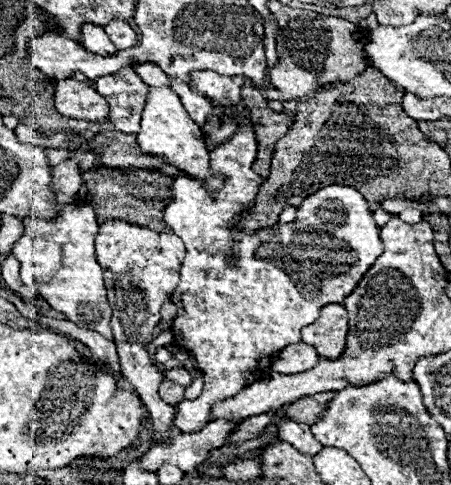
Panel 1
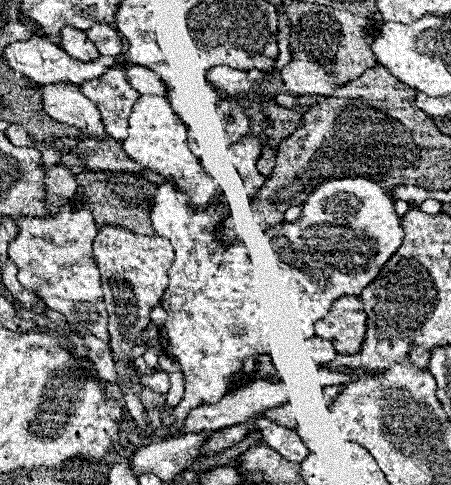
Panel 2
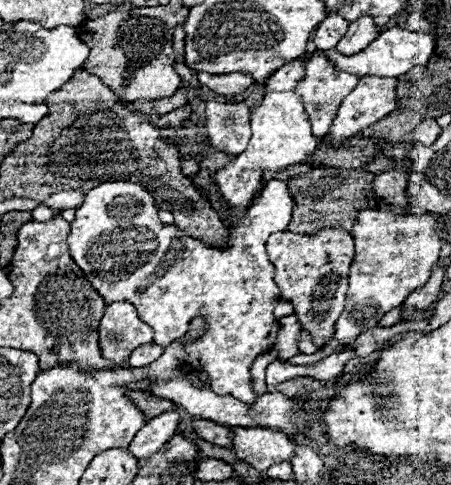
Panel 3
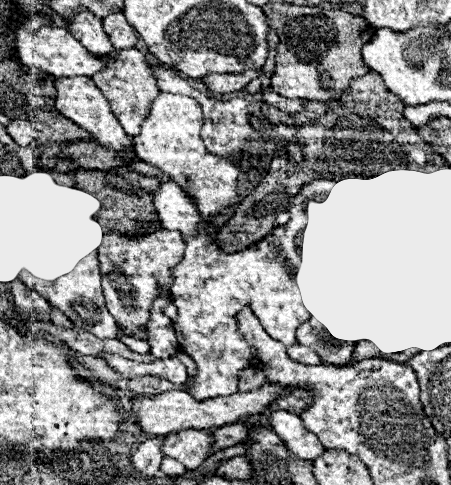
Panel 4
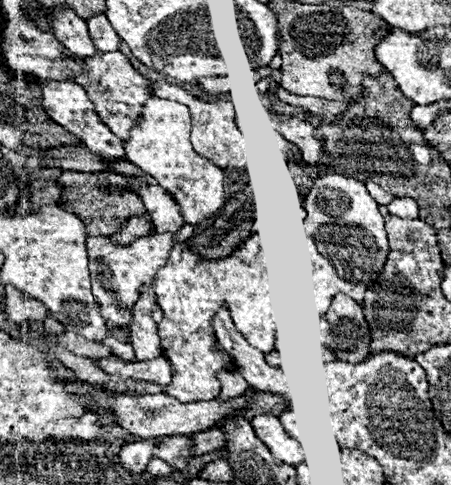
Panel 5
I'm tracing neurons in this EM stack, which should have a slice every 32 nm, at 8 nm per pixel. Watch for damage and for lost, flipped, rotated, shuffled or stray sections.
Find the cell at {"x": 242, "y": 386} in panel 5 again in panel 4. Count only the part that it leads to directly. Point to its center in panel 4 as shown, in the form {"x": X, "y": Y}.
{"x": 252, "y": 378}

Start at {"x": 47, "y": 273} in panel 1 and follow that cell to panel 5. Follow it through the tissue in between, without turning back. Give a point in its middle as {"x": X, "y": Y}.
{"x": 47, "y": 255}

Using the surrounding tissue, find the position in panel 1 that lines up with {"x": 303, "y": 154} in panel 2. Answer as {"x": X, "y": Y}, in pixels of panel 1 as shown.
{"x": 297, "y": 157}

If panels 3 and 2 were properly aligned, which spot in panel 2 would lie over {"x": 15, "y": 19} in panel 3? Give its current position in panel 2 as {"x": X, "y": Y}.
{"x": 441, "y": 16}

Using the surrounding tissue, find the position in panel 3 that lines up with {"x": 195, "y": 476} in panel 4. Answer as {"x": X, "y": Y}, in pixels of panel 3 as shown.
{"x": 255, "y": 476}

